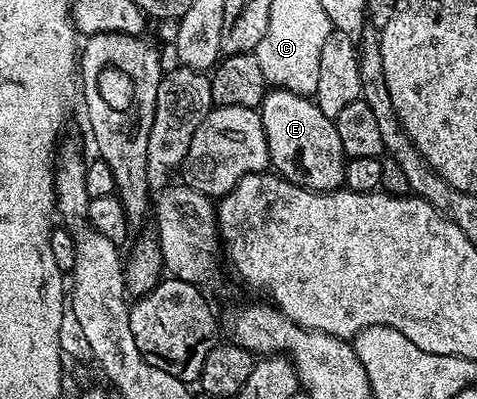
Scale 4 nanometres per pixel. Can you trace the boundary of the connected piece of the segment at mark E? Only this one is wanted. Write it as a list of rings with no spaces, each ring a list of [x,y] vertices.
[[[271,89],[260,107],[264,132],[268,140],[270,166],[281,177],[308,190],[329,192],[344,183],[348,161],[334,119],[320,112],[317,102],[287,90]]]

